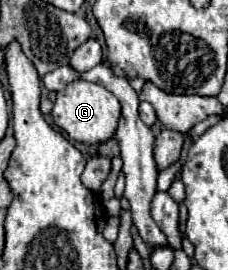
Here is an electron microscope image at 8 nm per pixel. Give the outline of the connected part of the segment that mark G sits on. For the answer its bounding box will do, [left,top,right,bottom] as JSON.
[51,79,121,145]

